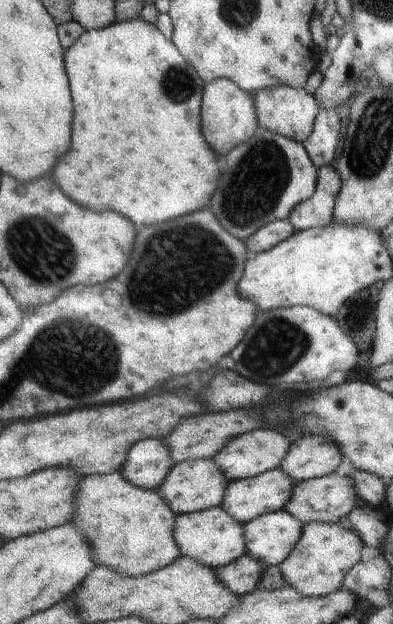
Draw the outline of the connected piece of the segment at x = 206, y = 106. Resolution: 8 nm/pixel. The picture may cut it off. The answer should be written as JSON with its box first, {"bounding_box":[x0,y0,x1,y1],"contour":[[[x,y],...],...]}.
{"bounding_box":[201,78,260,156],"contour":[[[221,78],[214,82],[205,83],[204,97],[202,98],[201,114],[202,134],[208,140],[210,148],[222,156],[226,156],[235,146],[248,142],[260,127],[256,109],[254,108],[254,95],[242,90],[234,80]]]}

